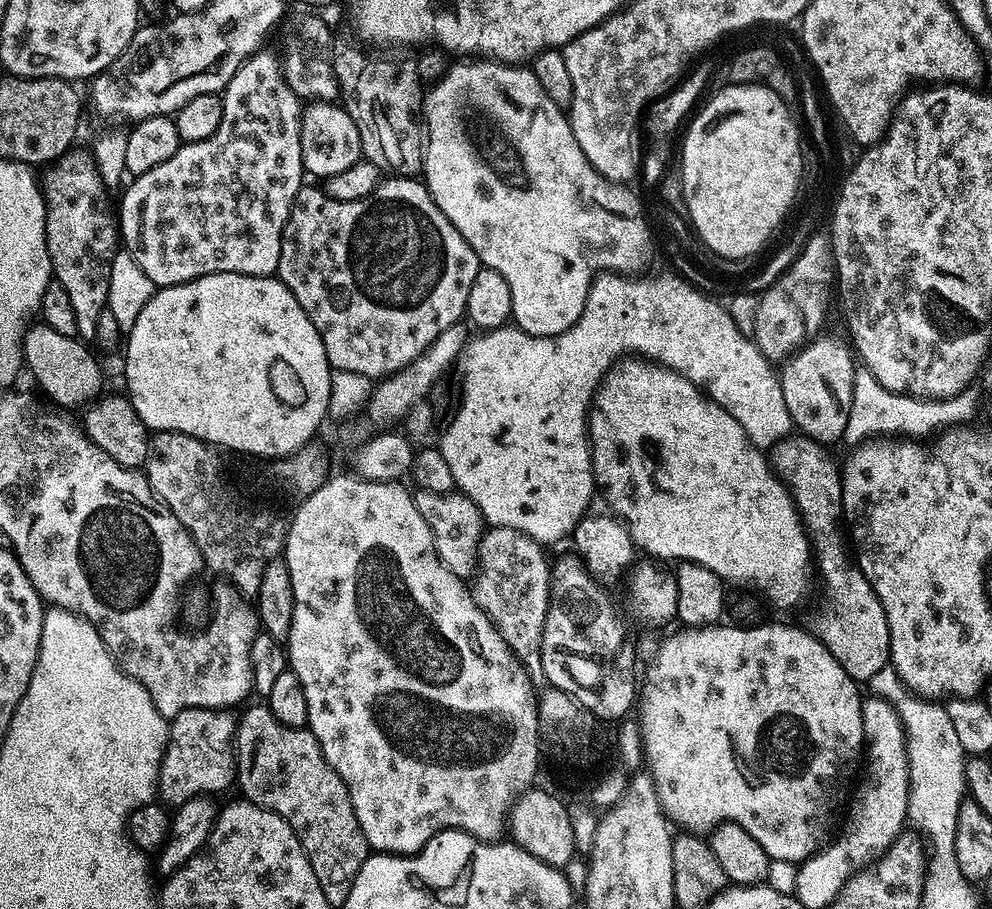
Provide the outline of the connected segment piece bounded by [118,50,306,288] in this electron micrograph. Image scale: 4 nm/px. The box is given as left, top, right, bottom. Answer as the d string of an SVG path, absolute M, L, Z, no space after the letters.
M259 50L253 53L236 73L230 78L228 87L222 96L224 113L221 124L212 136L202 141L192 143L181 143L177 150L166 162L154 166L146 174L135 177L132 185L124 192L124 201L118 204L118 232L121 237L128 240L136 240L130 245L132 257L138 261L144 276L149 285L168 288L172 284L180 284L180 270L188 270L188 274L194 274L194 280L218 274L219 272L237 272L247 276L271 276L280 266L280 240L284 237L284 227L288 225L288 215L292 212L292 203L302 187L305 179L304 163L302 162L302 146L300 145L300 121L302 119L302 100L292 91L292 87L284 81L282 64L279 59L266 53L266 50Z

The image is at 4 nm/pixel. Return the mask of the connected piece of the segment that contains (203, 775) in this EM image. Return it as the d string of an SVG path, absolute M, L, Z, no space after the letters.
M187 708L171 717L168 746L164 749L158 781L158 796L165 805L179 806L195 796L217 794L231 784L233 787L236 780L234 737L238 720L231 714L223 708Z

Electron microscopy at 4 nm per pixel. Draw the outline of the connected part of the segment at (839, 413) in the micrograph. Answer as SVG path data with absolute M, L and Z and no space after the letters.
M816 344L812 352L799 349L783 365L779 373L782 394L786 402L786 410L790 414L793 425L810 440L815 440L821 446L829 446L835 440L839 441L846 430L846 422L850 418L850 402L848 395L848 380L854 382L857 365L848 368L848 362L854 358L850 352L844 356L846 348L836 348L836 344Z

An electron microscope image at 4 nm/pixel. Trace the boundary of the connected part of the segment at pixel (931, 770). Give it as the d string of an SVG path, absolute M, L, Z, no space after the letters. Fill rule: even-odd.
M890 664L878 670L868 681L868 686L875 691L873 693L879 699L887 699L894 706L905 730L909 776L918 786L914 798L908 798L908 808L914 808L914 812L908 812L909 823L914 824L922 836L932 832L932 836L942 838L942 834L955 832L958 810L966 792L964 787L966 753L958 734L955 733L947 709L938 702L912 693L901 682L900 676ZM930 782L932 786L938 786L938 792L936 788L932 788L934 790L932 798L928 798L924 792L924 786Z

